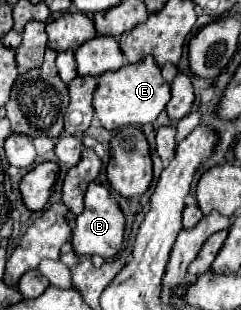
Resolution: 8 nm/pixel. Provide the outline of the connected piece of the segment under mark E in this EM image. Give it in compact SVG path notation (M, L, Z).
M148 55L136 65L124 65L118 71L106 71L98 77L98 87L94 91L94 111L104 129L124 127L124 125L144 125L154 123L170 101L170 85L162 79L158 63Z

